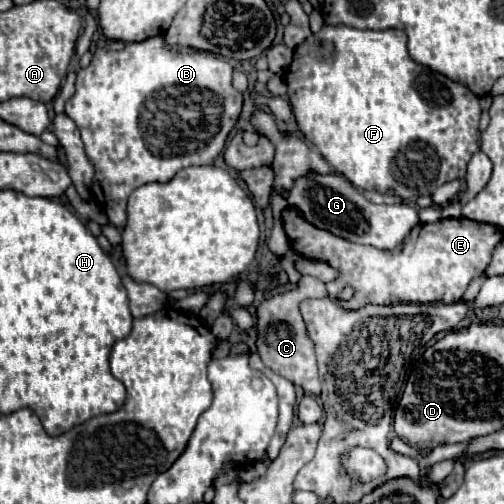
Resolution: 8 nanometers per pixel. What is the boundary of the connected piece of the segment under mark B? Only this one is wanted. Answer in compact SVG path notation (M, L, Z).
M154 36L154 38L138 42L138 44L128 42L124 46L124 50L120 50L120 52L114 52L114 50L108 50L108 48L98 48L94 52L94 58L92 58L90 66L82 68L76 76L76 94L66 102L66 114L76 122L78 130L82 134L86 154L88 154L88 158L92 160L92 164L96 168L92 196L100 204L100 208L106 212L110 224L114 224L120 230L126 226L126 220L128 220L126 200L132 194L132 190L136 190L144 184L150 184L150 182L168 182L182 168L214 162L214 158L222 152L222 148L226 144L226 138L228 138L230 130L236 126L240 110L242 110L242 94L238 90L234 90L234 86L232 86L232 72L234 72L234 68L222 56L216 56L216 54L210 54L210 52L200 52L200 50L172 50L164 44L162 36Z

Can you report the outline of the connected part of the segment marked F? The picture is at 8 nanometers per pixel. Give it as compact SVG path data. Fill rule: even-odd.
M344 24L322 26L318 34L312 34L294 50L286 84L300 132L304 132L336 172L344 174L360 190L392 190L402 198L414 200L416 196L430 196L448 180L466 176L468 160L480 150L478 122L482 110L478 96L464 84L414 62L406 44L408 36L398 28L358 30ZM412 174L418 180L404 182Z

